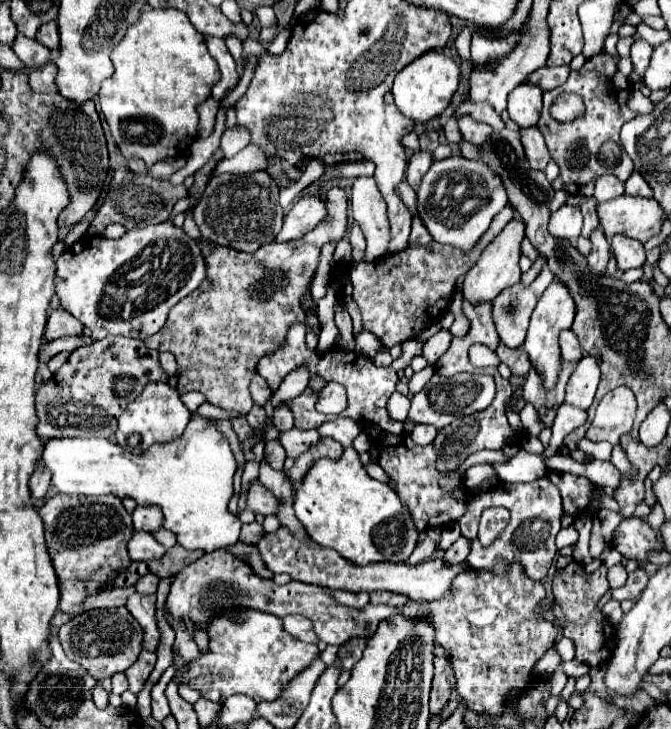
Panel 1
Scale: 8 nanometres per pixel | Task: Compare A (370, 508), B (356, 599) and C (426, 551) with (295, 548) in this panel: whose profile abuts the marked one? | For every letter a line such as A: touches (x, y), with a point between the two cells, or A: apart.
A: touches (352, 561)
B: touches (350, 591)
C: touches (418, 563)

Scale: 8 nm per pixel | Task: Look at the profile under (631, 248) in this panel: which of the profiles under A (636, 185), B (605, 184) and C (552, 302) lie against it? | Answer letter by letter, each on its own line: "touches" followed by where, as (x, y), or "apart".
A: apart
B: apart
C: apart

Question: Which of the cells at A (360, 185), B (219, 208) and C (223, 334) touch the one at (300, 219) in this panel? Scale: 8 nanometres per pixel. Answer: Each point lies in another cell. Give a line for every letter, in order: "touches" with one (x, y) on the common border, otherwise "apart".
A: apart
B: touches (281, 228)
C: touches (311, 230)

